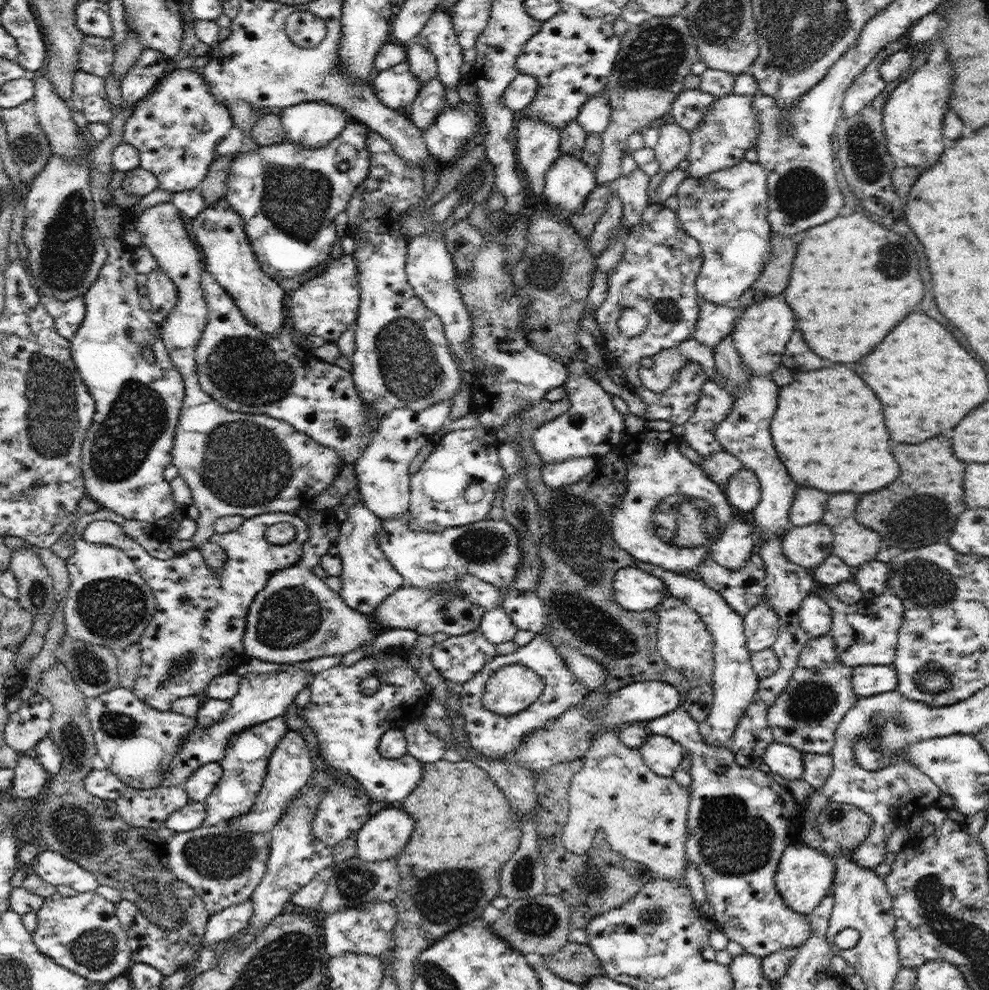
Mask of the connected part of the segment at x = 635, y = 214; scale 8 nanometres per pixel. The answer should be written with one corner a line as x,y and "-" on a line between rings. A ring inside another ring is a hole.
636,168
628,178
620,176
613,187
620,193
620,201
623,206
624,229
628,232
632,225
640,221
642,213
650,204
648,187
650,176
642,168

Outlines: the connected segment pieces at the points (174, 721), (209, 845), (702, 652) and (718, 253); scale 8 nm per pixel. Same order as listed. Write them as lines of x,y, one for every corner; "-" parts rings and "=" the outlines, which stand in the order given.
122,685
89,699
87,708
98,756
124,782
125,786
138,790
148,790
160,785
160,782
169,773
169,767
172,766
172,762
178,754
180,742
183,738
187,738
194,726
197,726
197,717
175,713
172,712
172,709
168,711
156,710
147,702
136,697
131,689
=
220,821
214,826
202,825
188,832
176,833
172,841
166,842
166,856
172,873
178,880
186,882
196,891
209,917
215,916
224,908
250,900
252,893
260,882
263,882
266,875
269,855
269,840
265,834
249,834
244,829
236,829
227,821
=
667,594
656,607
656,611
658,615
657,648
664,660
688,679
689,691
681,704
686,712
700,724
710,716
713,705
714,640
706,623
685,601
=
744,160
705,177
689,176
678,186
676,196
678,218
684,230
696,238
702,248
703,263
695,289
700,298
719,305
735,305
772,258
766,170

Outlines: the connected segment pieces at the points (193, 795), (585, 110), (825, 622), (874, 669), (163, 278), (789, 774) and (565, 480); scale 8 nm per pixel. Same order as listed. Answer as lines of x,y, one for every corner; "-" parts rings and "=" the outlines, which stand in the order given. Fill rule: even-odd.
209,762
196,769
192,776
184,781
184,790
189,800
204,803
208,795
216,788
222,775
223,768
219,762
=
592,95
592,97
582,105
582,108
580,108
577,118
578,123
580,123
584,131
586,131
586,136
602,136
610,120
610,104
605,95
=
809,594
799,610
800,625
811,638
819,638
832,630
832,609
820,595
=
860,665
852,670
852,689
860,697
890,692
897,688
893,665
=
154,269
147,274
146,294
151,302
150,318
161,324
178,301
178,290
172,279
162,270
=
773,741
766,747
762,758
770,767
771,773
779,774
786,780
794,780
803,776
804,763
802,756
803,752
800,752
800,750
=
586,456
586,458
570,458
564,462
552,462
552,464
543,464
542,478
548,489
570,488
570,484
592,472
599,465
599,459

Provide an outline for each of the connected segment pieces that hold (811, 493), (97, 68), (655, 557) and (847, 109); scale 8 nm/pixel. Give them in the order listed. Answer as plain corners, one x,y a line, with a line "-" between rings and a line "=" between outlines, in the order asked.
800,488
789,510
791,524
797,527
822,521
820,518
824,514
826,502
828,502
826,492
816,488
=
85,35
79,52
79,68
106,78
114,64
115,45
110,38
=
646,428
636,434
627,434
618,448
627,468
627,488
622,501
614,508
611,526
618,546
636,560
680,574
689,574
710,556
709,545
716,541
719,532
730,523
736,510
729,504
724,488
708,478
701,465
686,458
680,452
678,443
679,438
670,430
651,431
=
900,40
896,42
888,42
880,50
880,52
872,58
870,64
854,78
854,82
846,89
842,104
842,117
852,117
856,113
860,113
868,103
886,88
886,81
880,75
880,63
884,57
888,57
890,53
902,49
903,44

